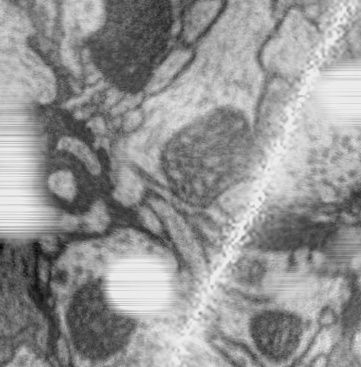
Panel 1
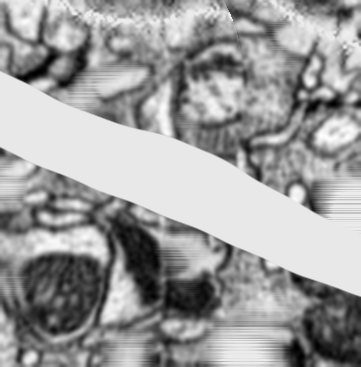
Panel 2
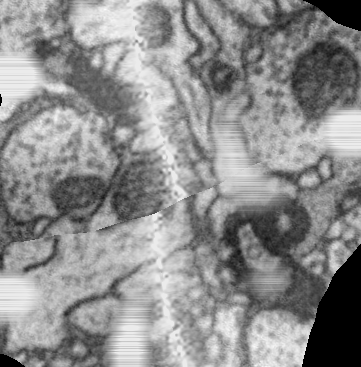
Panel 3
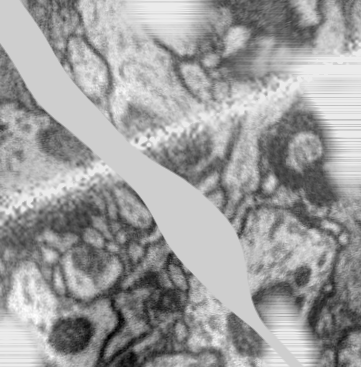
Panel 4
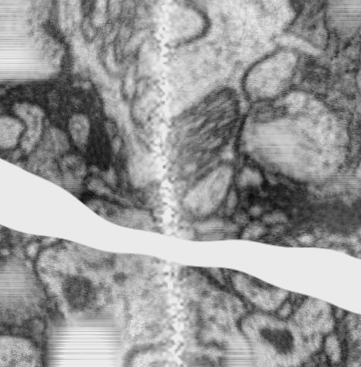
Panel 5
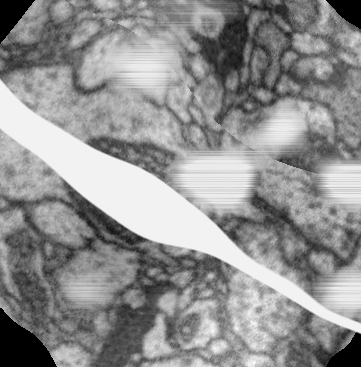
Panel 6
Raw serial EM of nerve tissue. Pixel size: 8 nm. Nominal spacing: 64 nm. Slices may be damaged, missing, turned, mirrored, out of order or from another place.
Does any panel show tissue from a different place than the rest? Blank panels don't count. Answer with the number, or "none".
2

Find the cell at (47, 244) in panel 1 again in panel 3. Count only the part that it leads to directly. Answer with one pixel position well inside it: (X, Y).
(310, 179)

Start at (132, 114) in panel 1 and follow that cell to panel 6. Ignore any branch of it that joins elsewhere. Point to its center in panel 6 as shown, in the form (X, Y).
(199, 138)

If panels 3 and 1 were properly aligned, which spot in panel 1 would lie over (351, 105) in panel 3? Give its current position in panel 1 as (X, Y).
(70, 309)

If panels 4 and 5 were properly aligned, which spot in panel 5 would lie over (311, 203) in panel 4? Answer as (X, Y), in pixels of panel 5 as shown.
(77, 185)

